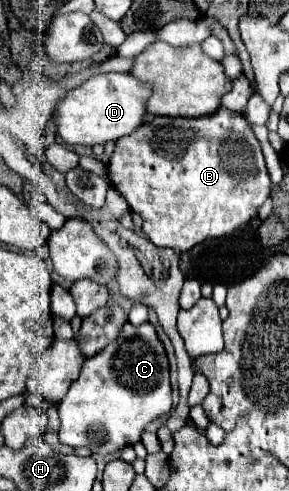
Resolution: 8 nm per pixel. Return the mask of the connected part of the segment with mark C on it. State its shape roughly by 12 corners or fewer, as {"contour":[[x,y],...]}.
{"contour":[[126,322],[58,402],[62,444],[116,454],[170,408],[154,326]]}

